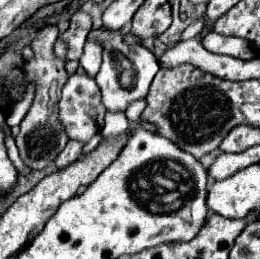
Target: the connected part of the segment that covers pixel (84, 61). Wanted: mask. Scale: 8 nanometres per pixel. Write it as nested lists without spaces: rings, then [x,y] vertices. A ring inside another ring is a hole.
[[[88,39],[86,45],[84,45],[84,55],[80,59],[80,65],[86,69],[86,73],[90,77],[94,77],[100,69],[100,63],[102,63],[102,45]]]

